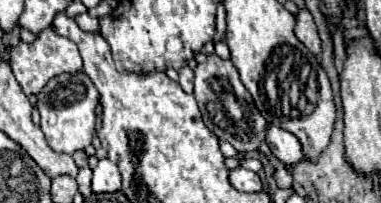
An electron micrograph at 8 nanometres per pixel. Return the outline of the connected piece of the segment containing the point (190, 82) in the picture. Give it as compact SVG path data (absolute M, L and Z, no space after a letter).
M184 66L182 70L178 70L178 74L180 74L178 84L182 86L182 90L184 90L186 94L192 94L192 88L194 88L194 72L192 72L192 68Z

